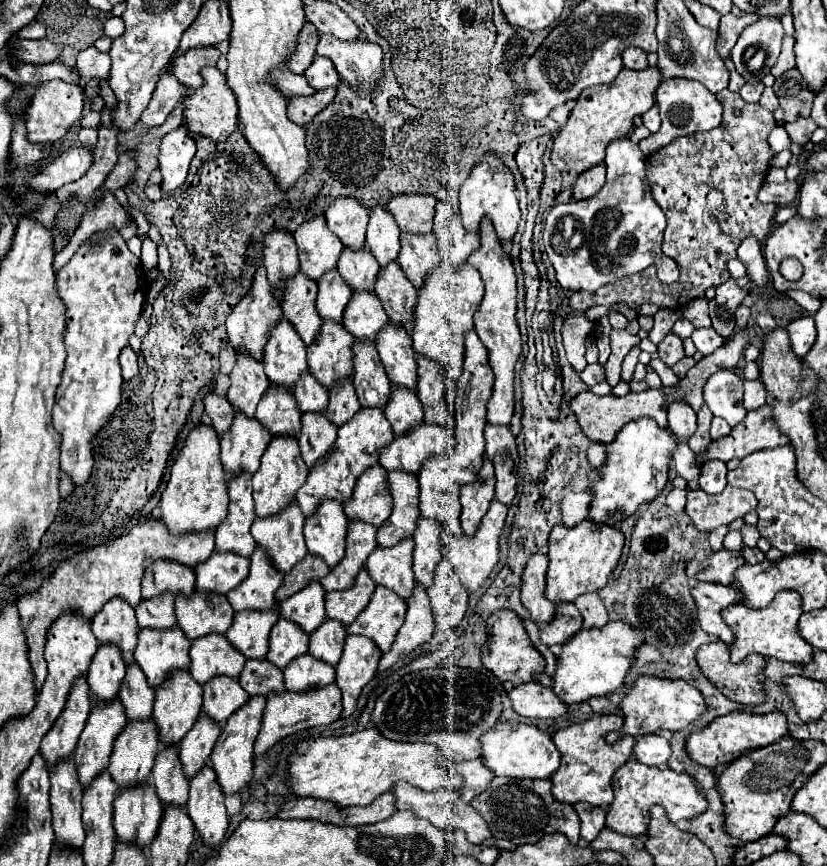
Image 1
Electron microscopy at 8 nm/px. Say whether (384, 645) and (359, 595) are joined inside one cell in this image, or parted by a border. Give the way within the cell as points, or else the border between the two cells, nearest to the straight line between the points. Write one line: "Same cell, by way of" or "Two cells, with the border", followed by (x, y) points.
Two cells, with the border (346, 627), (349, 627), (357, 619), (357, 616), (367, 608), (376, 586)

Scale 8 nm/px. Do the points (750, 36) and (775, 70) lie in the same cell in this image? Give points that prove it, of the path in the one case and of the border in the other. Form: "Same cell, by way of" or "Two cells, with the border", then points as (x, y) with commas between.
Two cells, with the border (768, 71), (777, 62), (786, 35)

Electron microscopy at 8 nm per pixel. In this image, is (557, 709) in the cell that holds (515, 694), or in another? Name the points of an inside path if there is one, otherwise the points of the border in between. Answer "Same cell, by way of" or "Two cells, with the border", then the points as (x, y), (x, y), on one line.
Same cell, by way of (526, 700)

